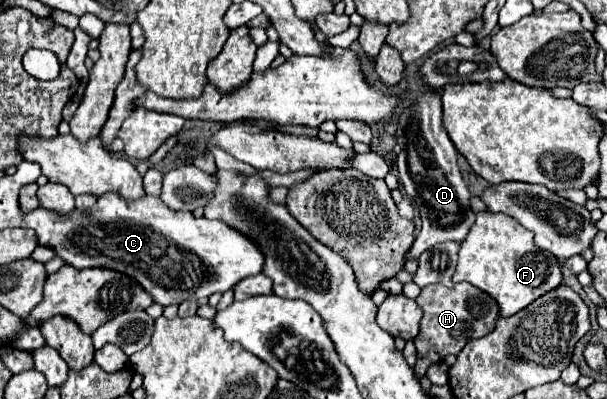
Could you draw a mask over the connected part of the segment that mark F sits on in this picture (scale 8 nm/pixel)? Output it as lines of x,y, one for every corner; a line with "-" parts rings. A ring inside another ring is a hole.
477,212
471,234
461,242
457,272
453,282
469,282
487,292
499,304
499,314
513,316
539,296
555,290
561,282
561,268
551,252
535,250
531,232
523,230
513,218
493,212

